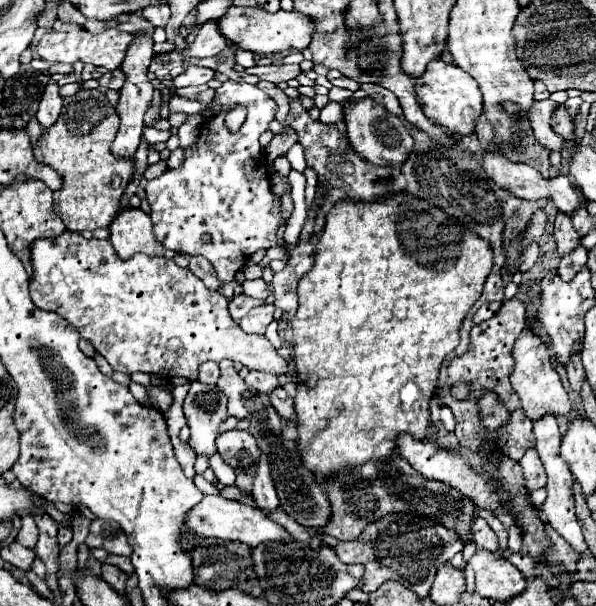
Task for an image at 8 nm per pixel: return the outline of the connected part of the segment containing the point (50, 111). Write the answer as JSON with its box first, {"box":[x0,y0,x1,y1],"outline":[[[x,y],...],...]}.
{"box":[36,84,62,128],"outline":[[[48,84],[44,90],[44,96],[40,100],[40,108],[36,112],[36,118],[44,128],[48,128],[58,120],[60,110],[62,110],[62,96],[58,92],[58,84]]]}

